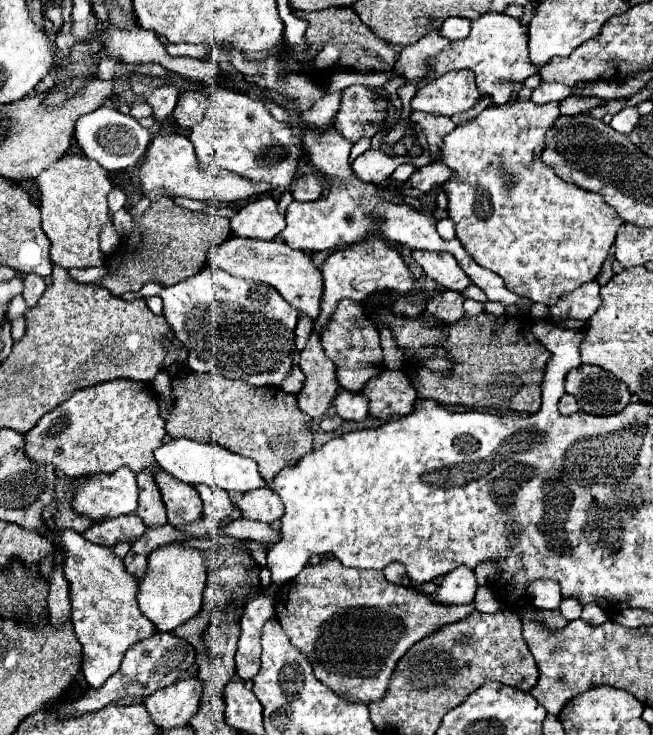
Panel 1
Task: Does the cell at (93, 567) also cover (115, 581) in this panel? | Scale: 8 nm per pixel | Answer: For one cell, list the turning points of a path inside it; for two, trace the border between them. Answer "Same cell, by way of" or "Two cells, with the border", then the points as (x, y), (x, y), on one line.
Same cell, by way of (104, 576)

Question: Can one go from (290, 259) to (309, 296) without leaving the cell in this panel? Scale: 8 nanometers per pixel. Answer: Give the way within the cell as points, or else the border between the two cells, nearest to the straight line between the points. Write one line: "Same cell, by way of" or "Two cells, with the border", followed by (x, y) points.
Same cell, by way of (297, 278)

